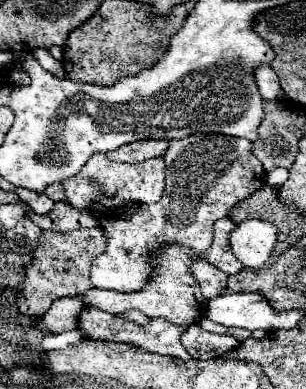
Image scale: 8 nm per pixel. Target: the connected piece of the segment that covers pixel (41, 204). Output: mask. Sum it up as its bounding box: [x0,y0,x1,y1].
[16,189,54,215]

